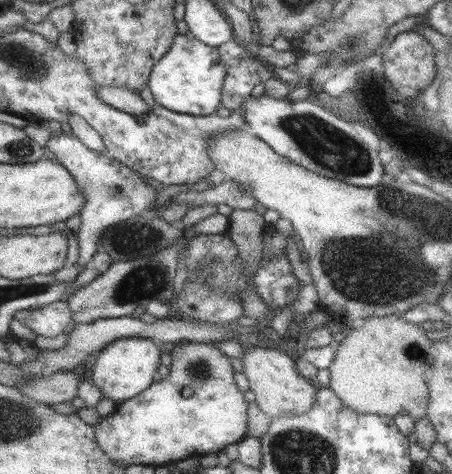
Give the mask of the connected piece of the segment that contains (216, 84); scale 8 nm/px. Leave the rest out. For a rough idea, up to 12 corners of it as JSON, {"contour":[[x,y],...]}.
{"contour":[[189,31],[147,82],[167,110],[210,116],[227,66]]}

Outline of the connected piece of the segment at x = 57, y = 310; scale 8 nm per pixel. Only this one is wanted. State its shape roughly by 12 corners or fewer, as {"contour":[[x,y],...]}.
{"contour":[[60,300],[38,310],[21,310],[18,318],[38,336],[70,332],[75,314]]}

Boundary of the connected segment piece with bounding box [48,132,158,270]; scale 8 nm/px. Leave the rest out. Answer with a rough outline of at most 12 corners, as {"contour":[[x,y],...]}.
{"contour":[[74,133],[48,146],[77,178],[86,206],[84,270],[103,230],[144,215],[156,189]]}

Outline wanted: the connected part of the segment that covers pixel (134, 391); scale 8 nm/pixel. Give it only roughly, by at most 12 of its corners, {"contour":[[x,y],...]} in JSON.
{"contour":[[152,338],[104,347],[88,377],[117,404],[158,379],[162,351]]}

